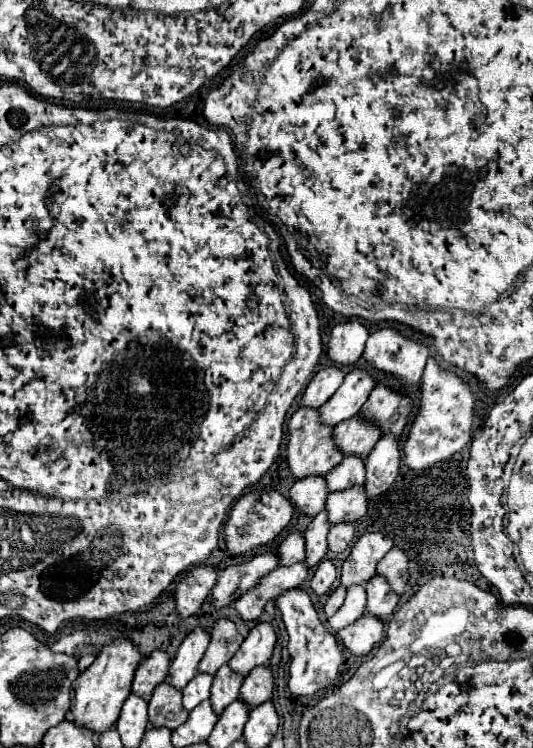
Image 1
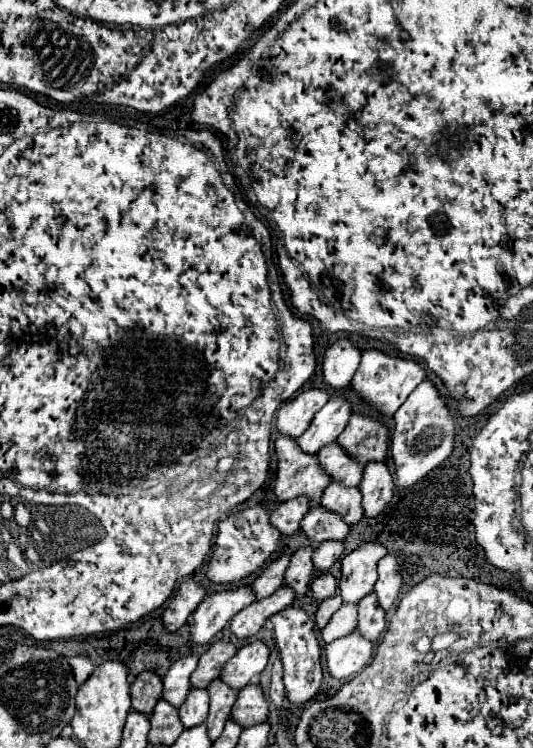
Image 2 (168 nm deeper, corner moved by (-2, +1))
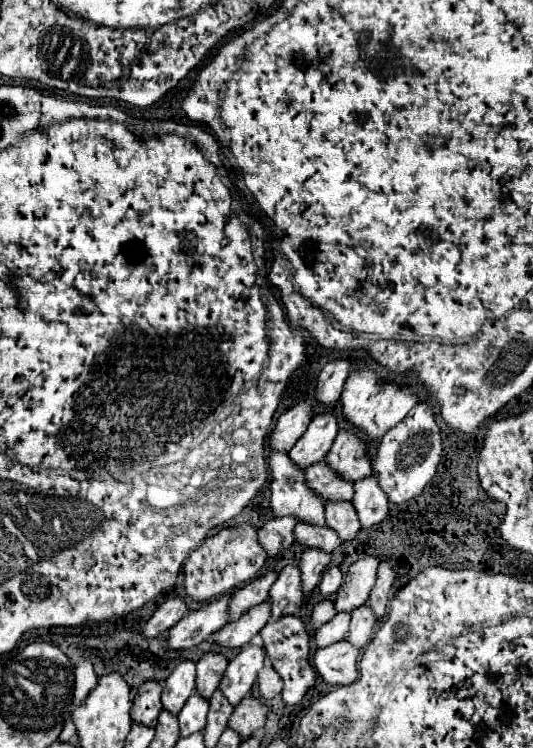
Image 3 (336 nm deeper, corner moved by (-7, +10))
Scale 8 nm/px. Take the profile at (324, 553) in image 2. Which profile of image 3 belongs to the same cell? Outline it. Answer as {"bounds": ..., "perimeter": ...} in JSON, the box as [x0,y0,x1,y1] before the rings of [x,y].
{"bounds":[298,550,330,600],"perimeter":[[[308,550],[308,552],[302,554],[298,568],[300,568],[302,592],[304,592],[306,600],[312,596],[312,590],[320,582],[320,576],[322,576],[328,562],[330,562],[330,554],[324,554],[324,552],[318,552],[318,550]]]}

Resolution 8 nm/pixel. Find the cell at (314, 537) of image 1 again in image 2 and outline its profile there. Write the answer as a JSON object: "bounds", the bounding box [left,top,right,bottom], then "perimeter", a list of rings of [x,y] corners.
{"bounds":[285,545,315,597],"perimeter":[[[305,545],[299,551],[295,551],[293,557],[291,557],[291,565],[285,573],[285,583],[295,589],[297,597],[301,597],[307,591],[307,587],[313,579],[313,573],[315,573],[313,571],[313,561],[311,561],[313,551],[315,551],[313,545]]]}

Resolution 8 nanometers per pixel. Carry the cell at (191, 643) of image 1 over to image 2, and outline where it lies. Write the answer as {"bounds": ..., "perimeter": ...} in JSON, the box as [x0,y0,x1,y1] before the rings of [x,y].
{"bounds":[163,655,199,707],"perimeter":[[[187,655],[187,657],[177,659],[169,667],[169,671],[167,671],[165,679],[163,679],[163,699],[165,701],[169,701],[175,707],[181,707],[181,703],[185,701],[185,697],[187,697],[187,693],[191,689],[189,677],[195,671],[197,661],[199,661],[197,655]]]}

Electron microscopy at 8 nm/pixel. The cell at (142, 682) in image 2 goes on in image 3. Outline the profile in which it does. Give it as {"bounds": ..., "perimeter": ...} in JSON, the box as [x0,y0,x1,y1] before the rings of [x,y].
{"bounds":[130,682,162,728],"perimeter":[[[146,682],[138,688],[138,694],[136,694],[132,710],[130,710],[132,722],[146,724],[150,728],[156,726],[158,714],[162,712],[160,692],[162,692],[162,686],[158,682]]]}

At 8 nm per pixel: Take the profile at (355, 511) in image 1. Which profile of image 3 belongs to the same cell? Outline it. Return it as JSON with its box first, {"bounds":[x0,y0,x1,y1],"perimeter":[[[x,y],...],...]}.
{"bounds":[294,522,340,552],"perimeter":[[[298,522],[294,528],[294,538],[302,548],[316,548],[320,552],[334,552],[340,546],[340,538],[334,530],[330,530],[328,526],[312,526],[312,524],[304,524]]]}

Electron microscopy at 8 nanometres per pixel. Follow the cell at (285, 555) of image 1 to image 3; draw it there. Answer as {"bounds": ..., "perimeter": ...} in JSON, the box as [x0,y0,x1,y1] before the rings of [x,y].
{"bounds":[228,572,278,622],"perimeter":[[[268,572],[266,576],[256,578],[256,580],[248,582],[246,586],[238,588],[238,590],[232,594],[232,600],[230,600],[228,622],[238,620],[244,612],[248,612],[248,608],[266,602],[266,600],[268,600],[268,590],[270,590],[270,586],[276,582],[276,578],[278,578],[276,572]]]}

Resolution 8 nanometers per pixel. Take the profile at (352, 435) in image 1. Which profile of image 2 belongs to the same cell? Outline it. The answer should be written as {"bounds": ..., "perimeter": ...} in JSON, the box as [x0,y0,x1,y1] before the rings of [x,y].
{"bounds":[317,441,363,487],"perimeter":[[[337,441],[325,445],[325,449],[319,449],[317,457],[321,467],[335,479],[341,481],[347,487],[359,485],[361,477],[363,477],[363,465],[357,465],[357,461],[353,461],[353,457],[345,457],[343,453],[345,449],[341,449],[337,445]]]}

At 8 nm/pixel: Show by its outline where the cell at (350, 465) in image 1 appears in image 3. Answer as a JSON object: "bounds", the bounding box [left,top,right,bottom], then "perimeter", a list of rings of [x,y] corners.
{"bounds":[326,502,360,542],"perimeter":[[[332,502],[326,504],[326,524],[338,532],[342,542],[350,542],[356,538],[360,530],[358,514],[350,502]]]}

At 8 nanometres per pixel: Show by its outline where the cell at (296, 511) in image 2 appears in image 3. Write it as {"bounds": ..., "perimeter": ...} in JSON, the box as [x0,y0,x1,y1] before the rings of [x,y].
{"bounds":[258,516,296,558],"perimeter":[[[284,516],[284,518],[272,518],[258,530],[258,542],[262,544],[268,558],[278,556],[292,546],[294,526],[296,520],[292,516]]]}

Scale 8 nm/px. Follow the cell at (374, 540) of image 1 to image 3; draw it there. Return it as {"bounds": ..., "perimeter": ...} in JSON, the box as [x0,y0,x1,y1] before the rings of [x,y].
{"bounds":[334,556,380,612],"perimeter":[[[366,556],[348,568],[346,580],[334,598],[336,612],[352,612],[366,604],[368,594],[376,582],[378,564],[380,564],[378,558]]]}

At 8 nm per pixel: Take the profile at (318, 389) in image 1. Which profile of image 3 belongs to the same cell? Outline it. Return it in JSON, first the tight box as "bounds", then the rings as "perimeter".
{"bounds":[270,402,312,452],"perimeter":[[[306,402],[284,412],[270,434],[270,450],[288,452],[294,446],[294,442],[298,442],[298,438],[306,432],[310,420],[312,420],[312,406]]]}

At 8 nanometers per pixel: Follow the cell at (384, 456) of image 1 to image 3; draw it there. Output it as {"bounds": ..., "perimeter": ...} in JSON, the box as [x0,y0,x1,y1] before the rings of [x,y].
{"bounds":[352,476,388,528],"perimeter":[[[368,476],[354,484],[352,504],[354,510],[358,512],[362,528],[372,528],[374,524],[380,524],[388,516],[388,498],[380,490],[376,476]]]}

